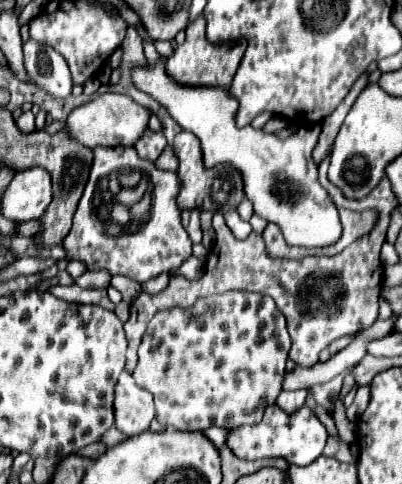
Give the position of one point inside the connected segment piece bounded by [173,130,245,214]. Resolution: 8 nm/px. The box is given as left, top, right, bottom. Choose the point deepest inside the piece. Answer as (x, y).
(220, 189)

